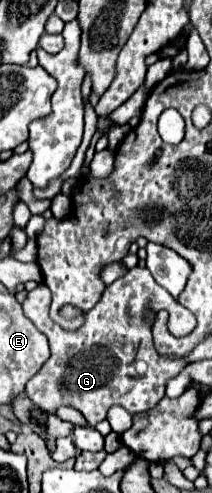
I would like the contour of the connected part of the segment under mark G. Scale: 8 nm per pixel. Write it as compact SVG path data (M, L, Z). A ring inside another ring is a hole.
M145 267L129 269L115 283L107 285L101 301L83 315L85 323L73 333L63 331L49 319L49 305L51 291L45 285L29 291L27 299L23 301L25 315L49 339L51 347L51 359L27 383L25 389L29 399L39 409L55 413L53 409L57 407L73 407L81 411L93 427L107 417L111 405L121 405L131 415L155 407L165 395L165 383L181 373L181 365L173 365L173 361L163 359L155 351L151 339L152 325L146 322L144 312L150 309L158 313L162 309L183 306L155 283Z

